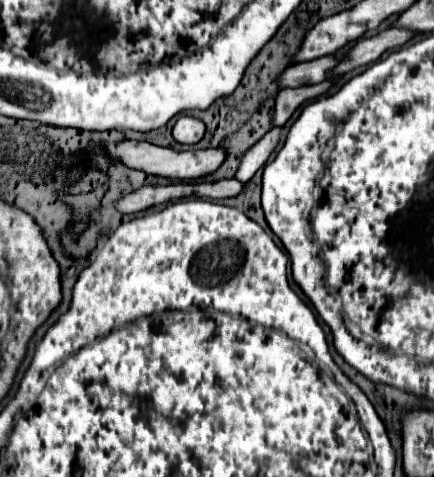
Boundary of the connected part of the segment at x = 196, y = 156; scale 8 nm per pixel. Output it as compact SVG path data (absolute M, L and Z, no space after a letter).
M124 140L120 144L108 144L108 154L116 160L122 160L126 166L134 170L142 170L150 176L162 176L170 180L194 180L208 176L220 168L220 164L226 160L224 148L210 148L210 150L186 150L178 152L172 148L162 148L150 142L136 142L136 140Z

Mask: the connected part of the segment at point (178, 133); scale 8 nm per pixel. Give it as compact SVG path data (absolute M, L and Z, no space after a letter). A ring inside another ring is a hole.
M182 116L178 118L178 122L174 124L174 140L180 142L180 144L196 144L202 140L204 136L204 130L206 126L198 120L198 118L192 118L192 116Z

